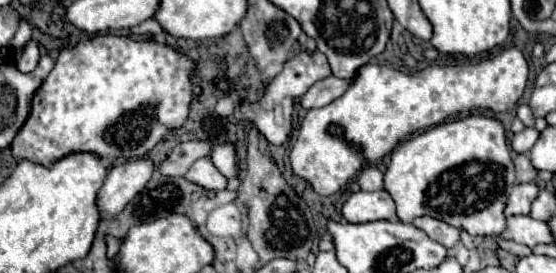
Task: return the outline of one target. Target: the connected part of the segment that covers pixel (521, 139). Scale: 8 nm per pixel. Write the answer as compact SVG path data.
M527 127L521 133L515 133L511 137L511 147L515 153L527 153L537 139L539 139L539 131L535 127Z

